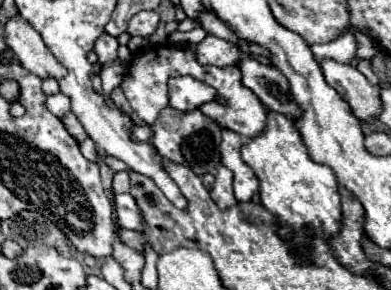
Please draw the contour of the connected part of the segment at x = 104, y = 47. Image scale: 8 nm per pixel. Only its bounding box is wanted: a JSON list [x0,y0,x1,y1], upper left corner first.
[94,33,118,65]

